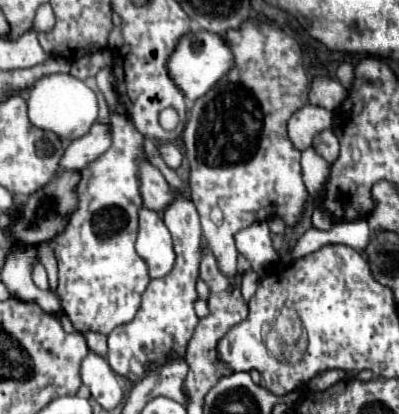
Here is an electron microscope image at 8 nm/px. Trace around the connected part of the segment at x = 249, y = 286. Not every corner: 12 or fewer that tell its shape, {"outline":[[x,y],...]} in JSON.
{"outline":[[252,268],[242,274],[244,302],[252,298],[258,286],[258,274]]}

